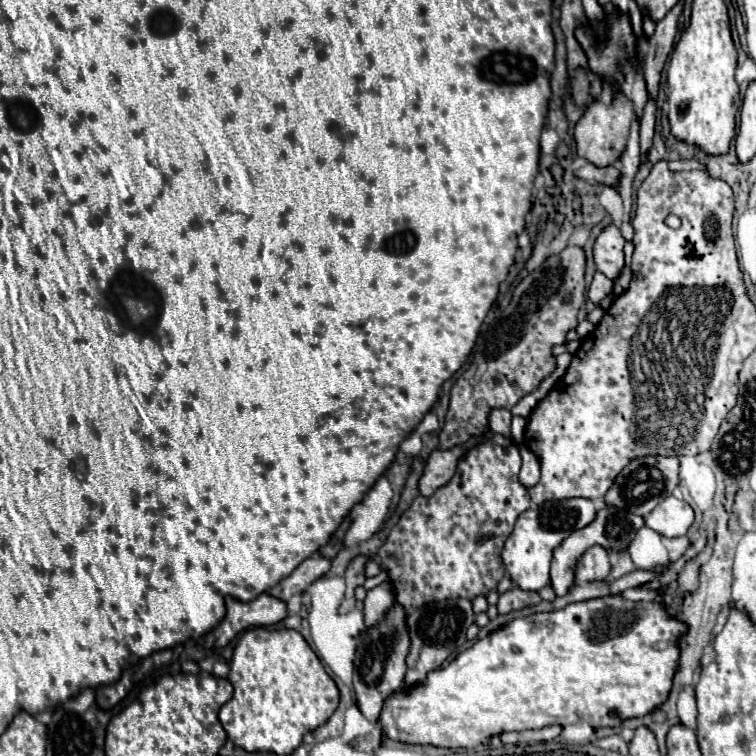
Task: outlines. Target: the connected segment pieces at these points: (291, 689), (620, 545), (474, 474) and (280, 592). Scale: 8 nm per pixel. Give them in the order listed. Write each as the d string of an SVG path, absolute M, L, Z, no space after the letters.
M254 627L246 631L234 649L228 681L234 687L234 695L222 705L220 721L232 743L244 747L246 751L274 751L280 755L288 755L302 743L306 731L324 725L338 707L336 683L326 673L324 665L308 647L304 637L294 629L270 631L264 627Z
M606 505L606 507L598 509L596 519L594 519L590 525L586 525L586 527L574 531L572 535L568 535L568 537L554 549L550 579L552 579L552 589L556 591L556 595L562 597L564 591L568 591L568 589L574 585L574 565L576 565L576 561L580 559L580 555L582 555L586 549L590 549L590 547L594 547L594 545L600 545L600 547L604 547L604 549L608 549L608 551L624 551L624 549L632 543L632 539L636 537L636 533L638 533L642 527L644 527L644 517L632 515L632 513L626 511L626 509L618 509L618 507L614 507L614 505Z
M504 435L468 451L454 477L432 497L418 495L390 531L378 555L388 571L396 601L406 609L442 599L474 599L496 589L506 569L500 559L516 517L530 507L528 489L518 483L520 451Z
M312 555L308 557L306 561L302 561L284 581L280 581L276 587L272 587L268 593L282 599L282 601L288 601L294 593L300 593L300 591L306 591L308 585L322 577L326 571L330 569L330 559L322 557L322 555Z

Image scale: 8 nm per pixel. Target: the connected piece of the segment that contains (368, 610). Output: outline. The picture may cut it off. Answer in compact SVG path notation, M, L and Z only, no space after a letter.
M382 583L374 589L370 589L364 599L366 625L374 625L376 621L380 621L380 617L384 617L384 609L388 609L388 605L392 605L392 603L394 603L394 593L392 593L390 583Z

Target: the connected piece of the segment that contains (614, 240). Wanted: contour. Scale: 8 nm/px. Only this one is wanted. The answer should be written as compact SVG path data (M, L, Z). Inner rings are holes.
M610 223L600 231L594 243L594 263L600 273L608 279L616 279L624 267L624 237L620 229Z

